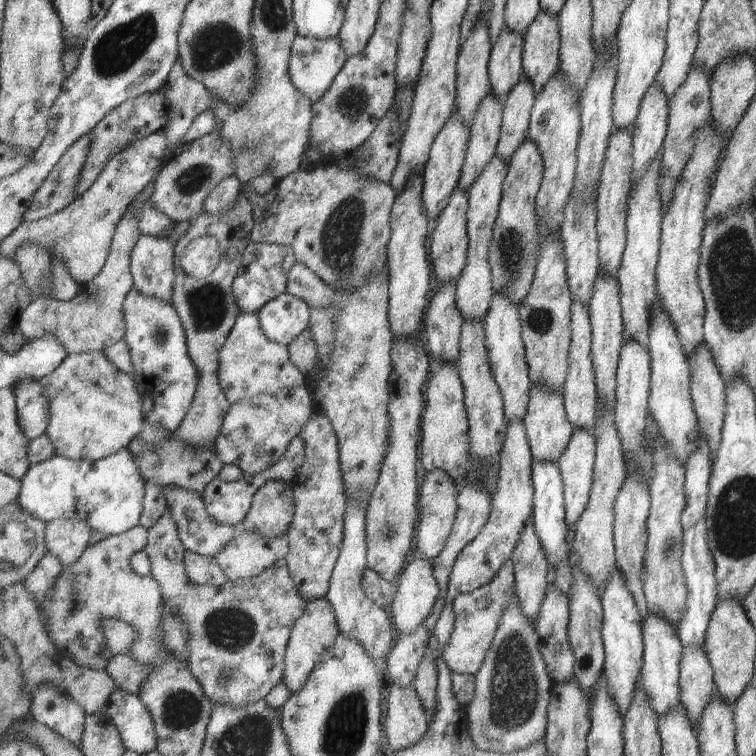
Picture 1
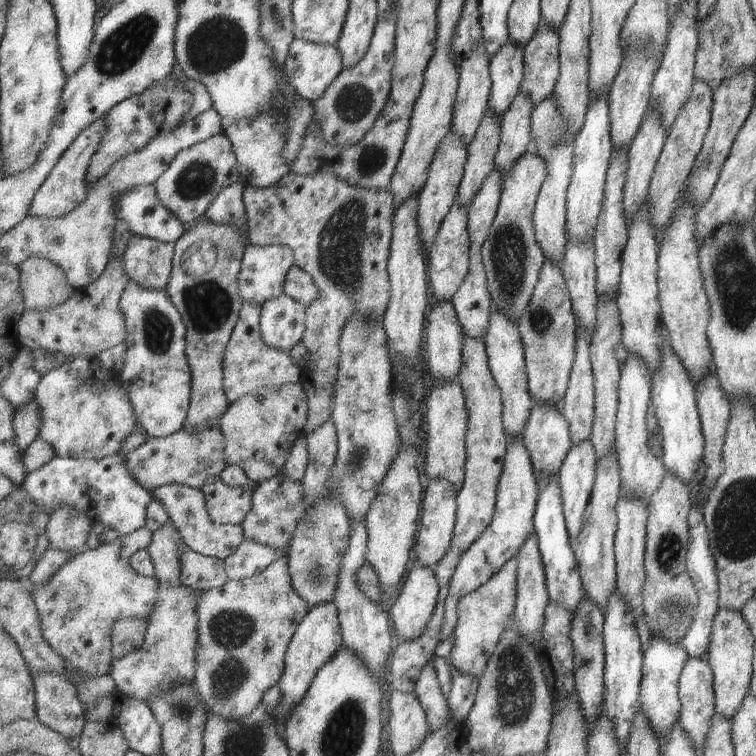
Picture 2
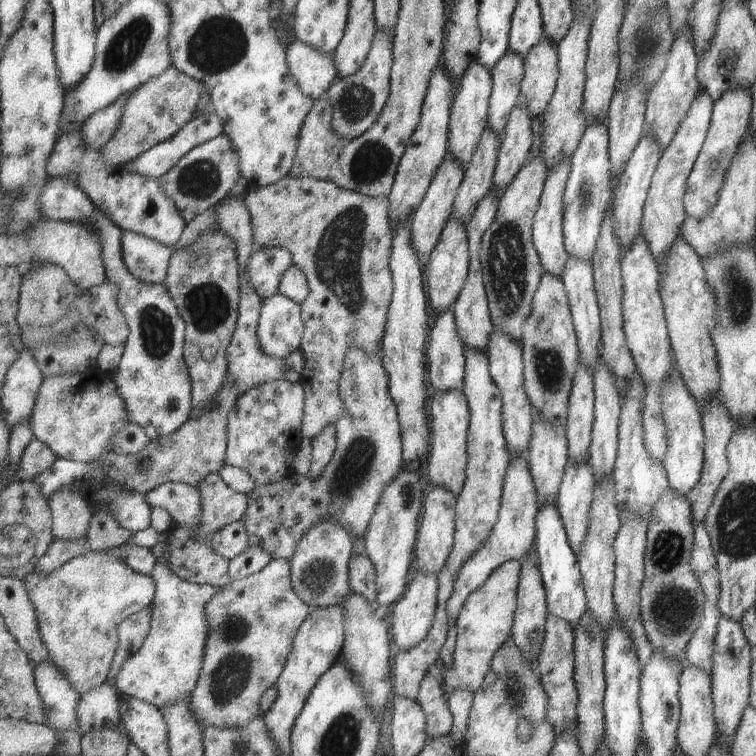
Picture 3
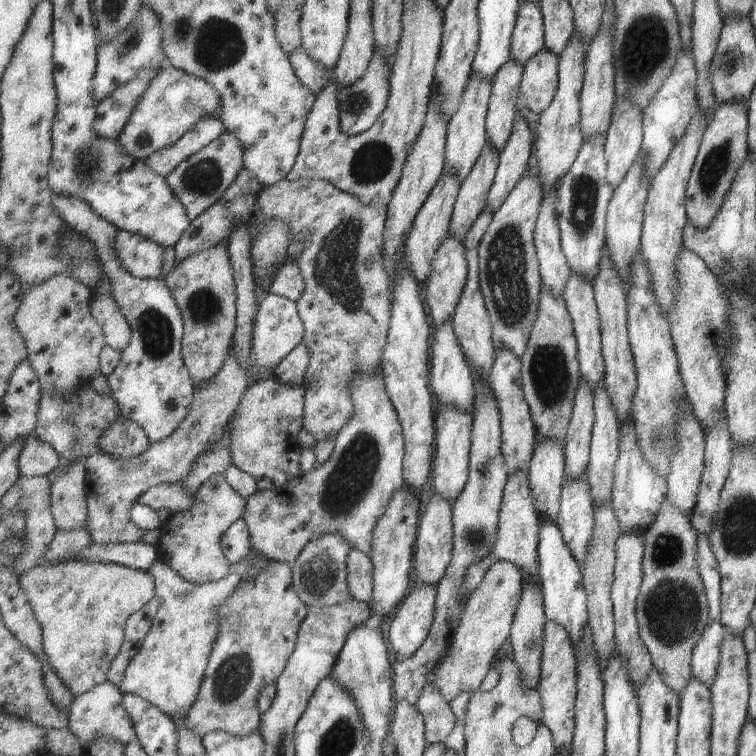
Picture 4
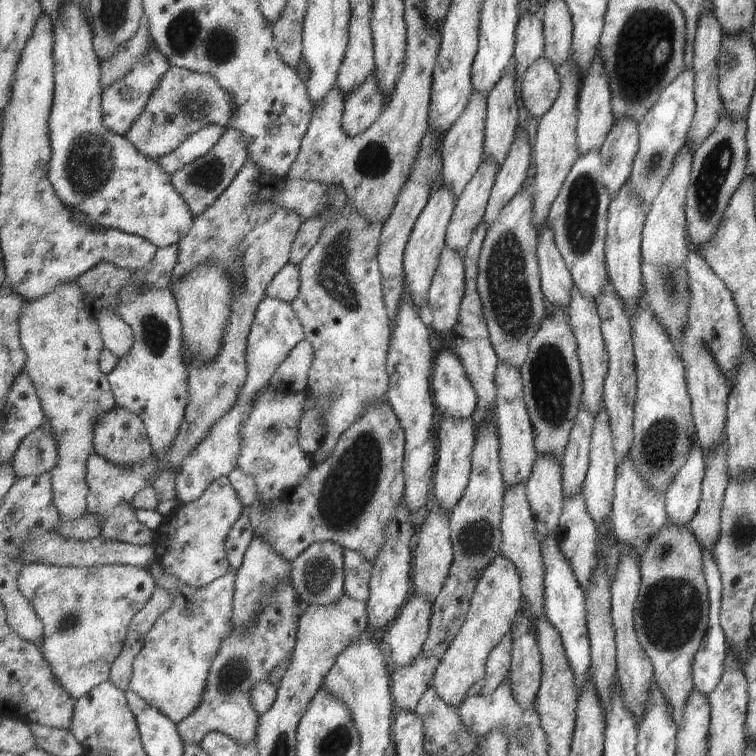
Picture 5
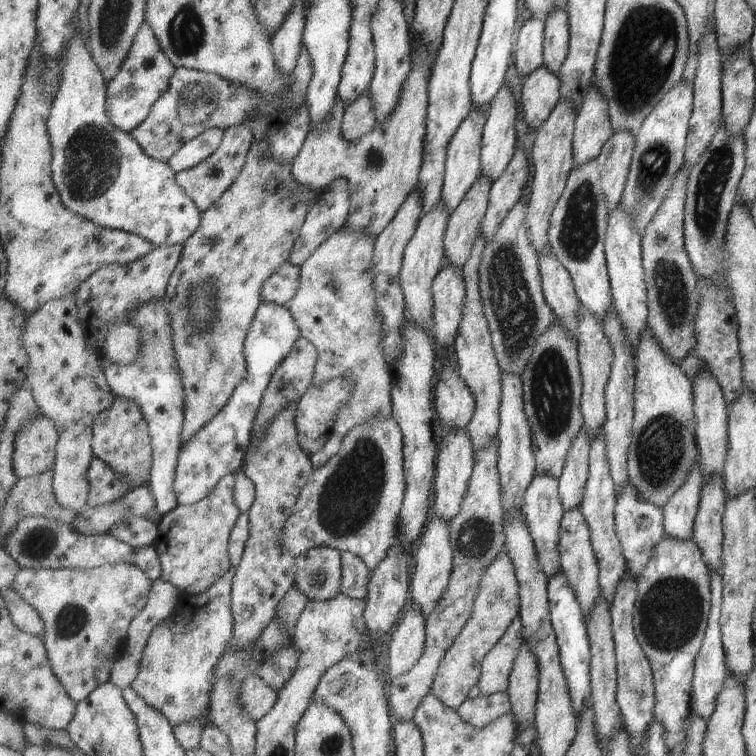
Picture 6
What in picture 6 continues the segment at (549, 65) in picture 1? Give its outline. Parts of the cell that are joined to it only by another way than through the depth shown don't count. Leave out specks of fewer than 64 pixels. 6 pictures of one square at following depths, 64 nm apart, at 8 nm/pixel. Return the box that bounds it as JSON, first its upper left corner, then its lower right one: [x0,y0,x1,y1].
[520,65,562,132]

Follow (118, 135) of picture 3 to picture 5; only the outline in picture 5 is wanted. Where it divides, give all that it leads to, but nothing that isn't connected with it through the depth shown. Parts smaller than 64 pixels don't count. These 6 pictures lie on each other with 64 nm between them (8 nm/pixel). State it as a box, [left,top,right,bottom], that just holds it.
[125,67,235,159]

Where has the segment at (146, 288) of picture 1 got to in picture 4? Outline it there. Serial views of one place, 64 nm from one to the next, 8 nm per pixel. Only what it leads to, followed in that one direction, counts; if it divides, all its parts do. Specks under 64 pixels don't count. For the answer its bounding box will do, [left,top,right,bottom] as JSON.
[114,231,166,279]

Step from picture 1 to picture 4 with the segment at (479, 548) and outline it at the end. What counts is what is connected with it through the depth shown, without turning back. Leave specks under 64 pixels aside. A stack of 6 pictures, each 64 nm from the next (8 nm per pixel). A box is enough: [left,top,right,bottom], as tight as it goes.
[463,473,542,595]

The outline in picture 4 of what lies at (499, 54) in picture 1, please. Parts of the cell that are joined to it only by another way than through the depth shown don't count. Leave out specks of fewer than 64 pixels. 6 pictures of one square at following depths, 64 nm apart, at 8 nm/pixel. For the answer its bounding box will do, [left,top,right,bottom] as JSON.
[486,58,524,154]

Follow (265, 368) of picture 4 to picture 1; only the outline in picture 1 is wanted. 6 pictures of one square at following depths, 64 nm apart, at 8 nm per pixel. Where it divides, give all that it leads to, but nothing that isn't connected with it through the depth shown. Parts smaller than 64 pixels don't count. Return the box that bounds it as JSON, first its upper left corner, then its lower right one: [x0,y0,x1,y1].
[258,293,312,346]

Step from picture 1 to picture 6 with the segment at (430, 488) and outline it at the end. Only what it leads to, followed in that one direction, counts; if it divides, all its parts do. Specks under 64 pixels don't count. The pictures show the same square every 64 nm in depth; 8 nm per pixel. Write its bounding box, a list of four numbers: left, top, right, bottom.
[411,516,454,620]

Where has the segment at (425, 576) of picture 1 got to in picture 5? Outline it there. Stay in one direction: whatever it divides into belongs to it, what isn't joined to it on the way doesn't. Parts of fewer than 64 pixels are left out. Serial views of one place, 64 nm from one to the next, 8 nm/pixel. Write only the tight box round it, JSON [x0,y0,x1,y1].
[385,593,432,668]

